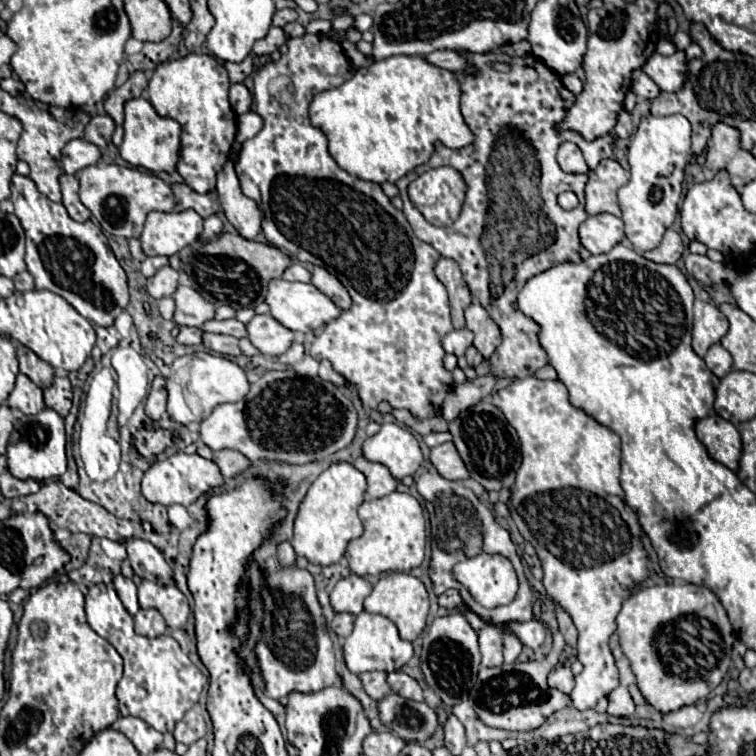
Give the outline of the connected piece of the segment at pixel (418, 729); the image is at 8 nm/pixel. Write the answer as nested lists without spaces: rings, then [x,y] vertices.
[[[389,694],[379,702],[381,722],[395,730],[405,742],[425,742],[437,730],[437,714],[425,702],[413,702],[399,694]]]

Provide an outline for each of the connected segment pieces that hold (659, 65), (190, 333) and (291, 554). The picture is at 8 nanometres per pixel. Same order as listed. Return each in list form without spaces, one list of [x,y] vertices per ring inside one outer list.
[[[677,50],[671,56],[653,54],[647,64],[643,66],[647,76],[663,90],[663,92],[675,92],[683,88],[683,82],[687,80],[687,62],[685,52]]]
[[[179,328],[179,336],[175,340],[179,344],[197,346],[197,344],[201,344],[201,330],[199,328]]]
[[[281,542],[281,544],[277,546],[277,558],[279,558],[279,562],[281,562],[283,566],[295,564],[295,550],[293,550],[293,546],[291,546],[289,542]]]

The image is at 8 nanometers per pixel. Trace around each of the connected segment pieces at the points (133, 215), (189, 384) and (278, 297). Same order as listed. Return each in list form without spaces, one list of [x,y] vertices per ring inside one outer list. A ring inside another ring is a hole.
[[[93,164],[79,172],[79,200],[91,210],[93,218],[101,224],[105,236],[139,238],[145,216],[151,210],[171,212],[175,208],[175,196],[171,186],[157,178],[153,172],[119,164]]]
[[[193,352],[175,358],[171,364],[171,376],[167,378],[167,412],[171,420],[179,424],[191,424],[205,420],[211,410],[223,402],[239,402],[247,396],[249,380],[235,362],[231,362],[225,356],[213,356],[209,352]]]
[[[271,280],[269,282],[269,294],[267,294],[267,304],[271,308],[271,314],[277,322],[287,326],[289,330],[299,330],[299,332],[309,332],[317,330],[323,324],[335,320],[341,314],[341,308],[337,308],[331,298],[327,298],[323,292],[319,292],[313,284],[303,284],[303,282],[287,282],[287,280]]]

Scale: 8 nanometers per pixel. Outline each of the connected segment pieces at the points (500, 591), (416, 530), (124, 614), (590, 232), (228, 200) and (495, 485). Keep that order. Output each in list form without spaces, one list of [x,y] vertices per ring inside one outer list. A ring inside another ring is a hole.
[[[481,552],[479,556],[475,558],[467,558],[465,562],[457,564],[455,570],[453,570],[455,578],[465,584],[469,588],[469,592],[473,594],[473,598],[483,604],[485,608],[495,608],[495,606],[501,606],[501,604],[509,604],[515,594],[517,594],[517,576],[515,576],[515,570],[511,566],[511,562],[503,556],[491,556],[491,554],[485,554]]]
[[[391,492],[383,498],[365,500],[359,506],[359,518],[365,532],[359,538],[351,540],[345,550],[345,560],[349,562],[351,572],[355,572],[357,576],[397,570],[407,572],[423,562],[427,542],[426,521],[421,504],[411,494]]]
[[[105,584],[93,586],[85,596],[85,612],[89,626],[103,636],[123,658],[125,670],[117,684],[119,704],[135,718],[145,720],[159,732],[173,732],[175,724],[199,700],[207,684],[207,676],[189,660],[179,642],[167,634],[157,638],[139,636],[133,630],[133,616],[123,608],[117,592]]]
[[[595,214],[595,216],[589,216],[579,226],[579,238],[581,238],[581,244],[591,254],[609,252],[615,244],[619,244],[625,238],[623,220],[613,216],[613,214]]]
[[[227,160],[219,172],[217,194],[227,220],[243,238],[253,240],[261,232],[261,210],[255,200],[241,192],[237,174],[233,170],[233,160]]]
[[[489,400],[475,404],[449,424],[449,432],[453,434],[453,444],[471,472],[471,478],[475,478],[487,492],[513,486],[515,472],[521,466],[521,446],[515,428],[503,418],[503,412],[497,406]]]

